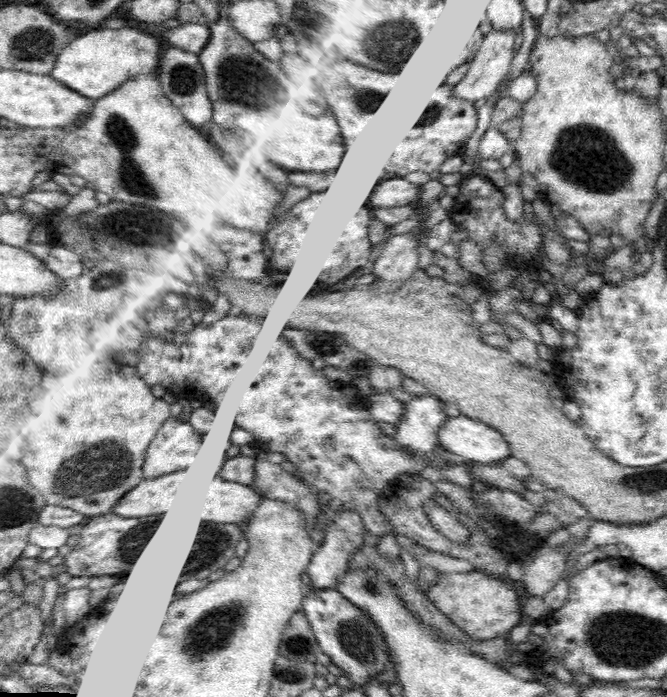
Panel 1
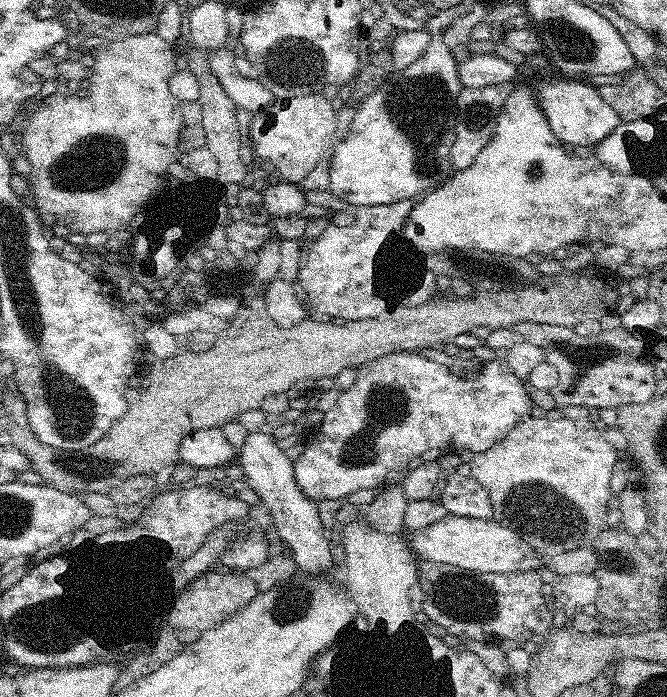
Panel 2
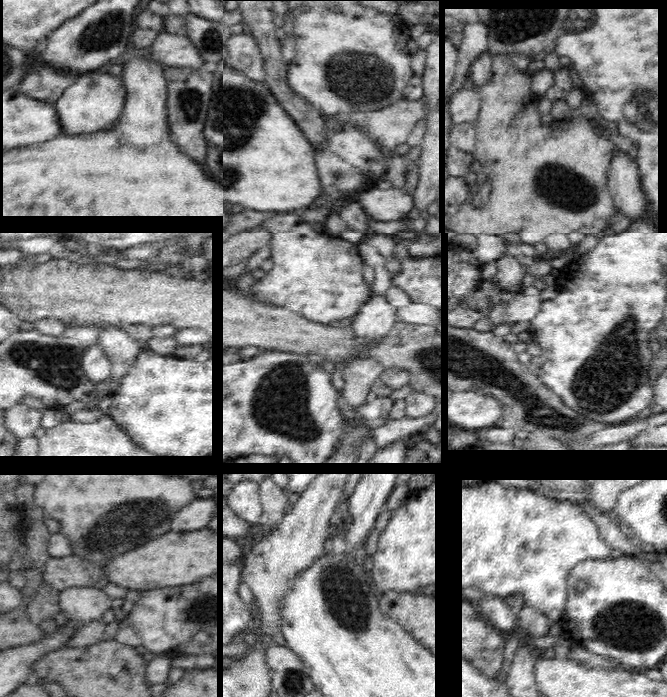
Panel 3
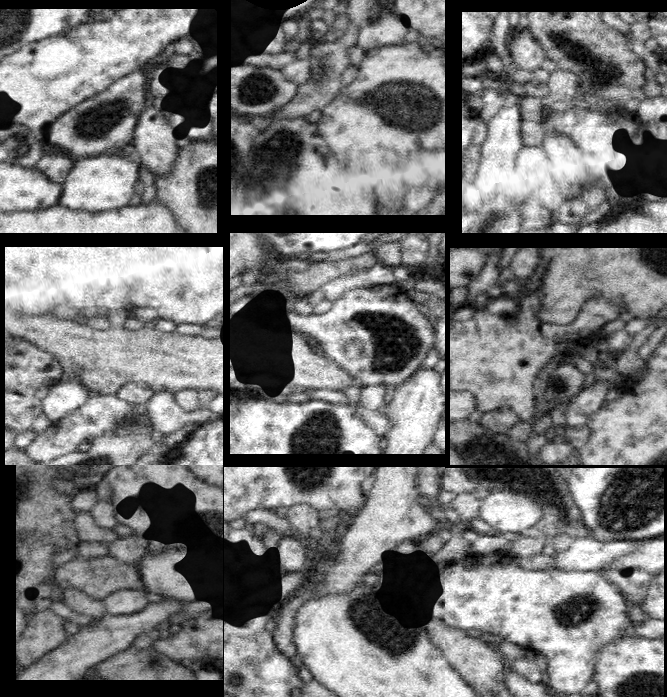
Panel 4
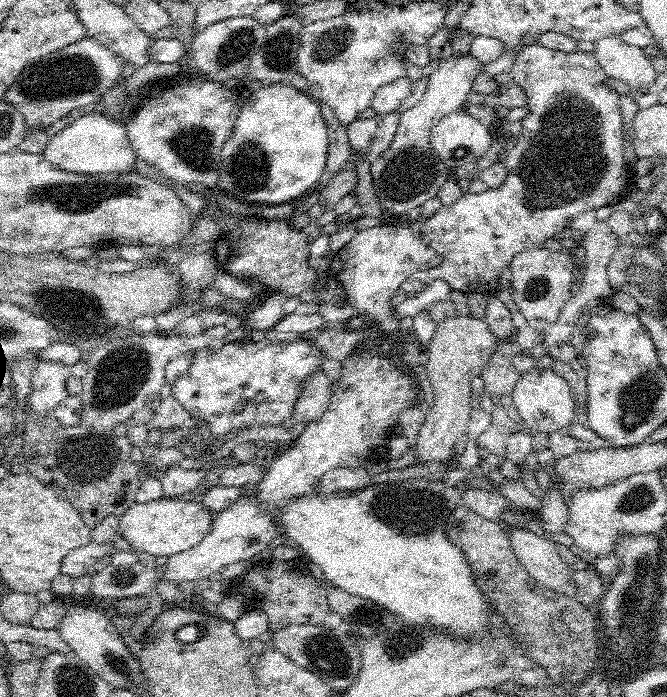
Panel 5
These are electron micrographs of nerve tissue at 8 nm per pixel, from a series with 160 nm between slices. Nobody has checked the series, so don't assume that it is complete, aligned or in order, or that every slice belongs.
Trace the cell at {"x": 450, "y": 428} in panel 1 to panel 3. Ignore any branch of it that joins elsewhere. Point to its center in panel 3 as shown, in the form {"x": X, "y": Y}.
{"x": 474, "y": 411}

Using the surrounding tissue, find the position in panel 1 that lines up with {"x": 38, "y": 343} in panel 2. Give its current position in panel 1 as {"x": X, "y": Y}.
{"x": 666, "y": 368}

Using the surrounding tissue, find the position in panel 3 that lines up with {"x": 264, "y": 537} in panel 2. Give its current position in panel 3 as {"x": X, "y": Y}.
{"x": 385, "y": 553}

